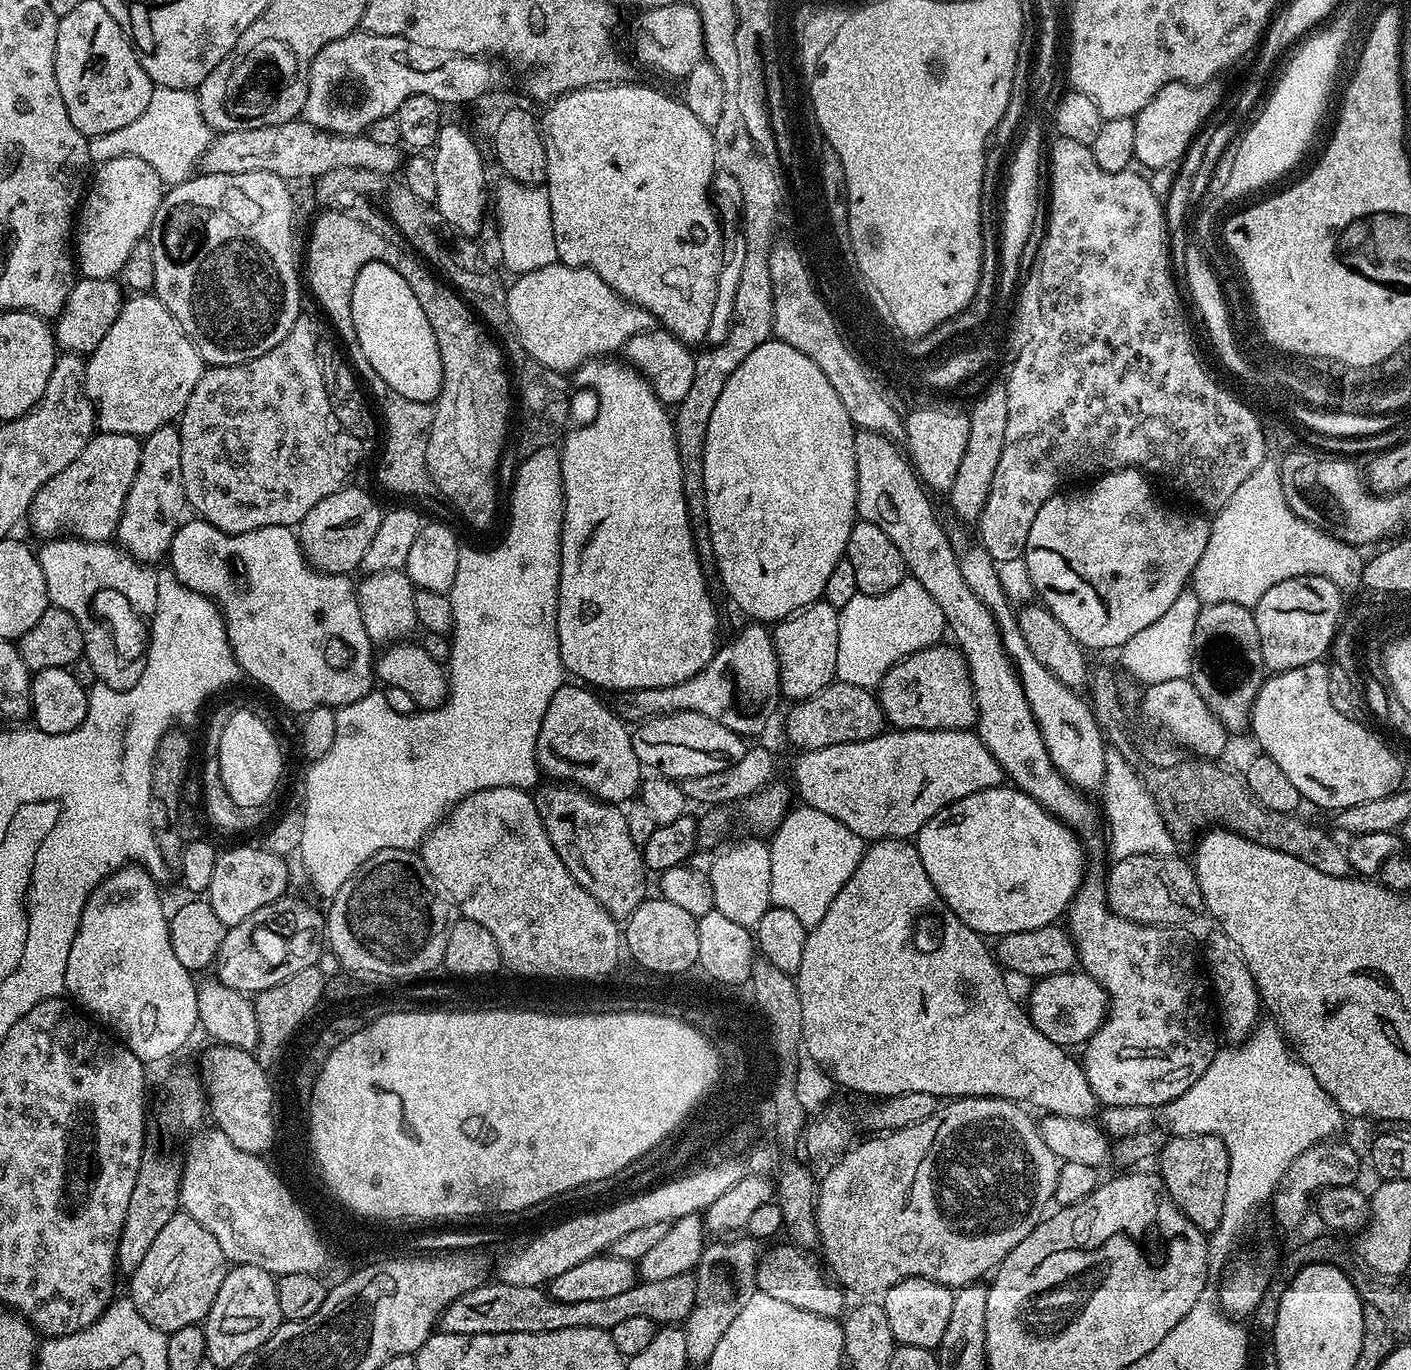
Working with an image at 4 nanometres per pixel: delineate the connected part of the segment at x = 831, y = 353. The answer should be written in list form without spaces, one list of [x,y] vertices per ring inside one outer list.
[[[777,243],[770,254],[774,302],[772,330],[775,339],[794,346],[794,350],[802,350],[802,354],[806,354],[806,358],[810,358],[810,362],[826,374],[826,382],[830,382],[830,386],[834,386],[834,394],[842,398],[842,406],[846,406],[846,414],[850,414],[857,429],[877,432],[893,442],[903,441],[904,420],[899,416],[898,408],[868,377],[867,368],[850,347],[845,333],[838,327],[836,316],[818,291],[817,282],[808,271],[801,249],[796,248]]]

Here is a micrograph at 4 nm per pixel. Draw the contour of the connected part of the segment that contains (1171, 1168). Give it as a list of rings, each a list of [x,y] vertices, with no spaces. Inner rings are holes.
[[[1194,1134],[1165,1139],[1158,1153],[1158,1175],[1168,1196],[1194,1226],[1211,1234],[1220,1224],[1222,1205],[1226,1203],[1226,1178],[1230,1178],[1230,1158],[1220,1136]]]

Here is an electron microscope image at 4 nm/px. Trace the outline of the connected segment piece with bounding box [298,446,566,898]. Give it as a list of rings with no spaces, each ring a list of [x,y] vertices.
[[[555,447],[537,448],[527,453],[528,457],[520,464],[516,472],[516,485],[512,488],[512,521],[508,524],[508,533],[497,548],[489,552],[479,552],[476,548],[461,547],[458,558],[458,574],[454,574],[454,586],[447,593],[454,606],[455,626],[450,633],[452,656],[446,665],[448,677],[448,696],[439,708],[417,710],[414,714],[398,714],[390,710],[383,691],[367,692],[358,702],[344,704],[335,709],[338,730],[334,738],[334,746],[322,758],[311,761],[307,765],[308,773],[304,776],[304,805],[302,811],[306,818],[306,826],[302,830],[302,846],[298,859],[304,863],[312,884],[325,898],[331,898],[346,886],[346,882],[356,869],[364,865],[370,857],[378,854],[378,850],[387,848],[419,849],[429,832],[456,807],[460,800],[465,800],[483,788],[523,788],[532,790],[537,787],[542,773],[536,762],[536,743],[538,730],[542,726],[542,718],[546,718],[546,706],[550,706],[550,698],[566,683],[566,669],[560,657],[558,646],[558,590],[560,589],[560,535],[564,521],[564,487],[562,486],[563,470],[560,464],[560,453]]]

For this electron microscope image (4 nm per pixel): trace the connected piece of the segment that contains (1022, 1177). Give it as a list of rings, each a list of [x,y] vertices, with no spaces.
[[[993,1096],[952,1098],[930,1118],[926,1118],[926,1122],[899,1128],[896,1132],[876,1134],[868,1138],[872,1140],[862,1141],[857,1148],[849,1147],[839,1157],[841,1160],[825,1174],[824,1181],[822,1179],[819,1181],[818,1191],[814,1197],[818,1244],[821,1249],[824,1247],[824,1260],[832,1267],[833,1273],[831,1272],[831,1275],[849,1293],[876,1292],[876,1294],[883,1294],[886,1289],[902,1282],[907,1276],[921,1276],[927,1280],[945,1284],[948,1288],[955,1290],[964,1288],[967,1284],[977,1283],[981,1278],[984,1278],[980,1276],[986,1275],[985,1277],[987,1277],[989,1273],[999,1268],[1000,1263],[1006,1258],[1006,1254],[1010,1254],[1010,1250],[1014,1250],[1014,1246],[1018,1246],[1018,1242],[1022,1242],[1022,1238],[1026,1238],[1026,1234],[1035,1230],[1045,1215],[1046,1209],[1044,1207],[1048,1203],[1050,1205],[1053,1203],[1056,1194],[1056,1179],[1060,1164],[1050,1147],[1043,1142],[1037,1121],[1035,1119],[1032,1121],[1028,1115],[1030,1115],[1029,1109],[1017,1104],[1014,1100],[999,1100]]]

